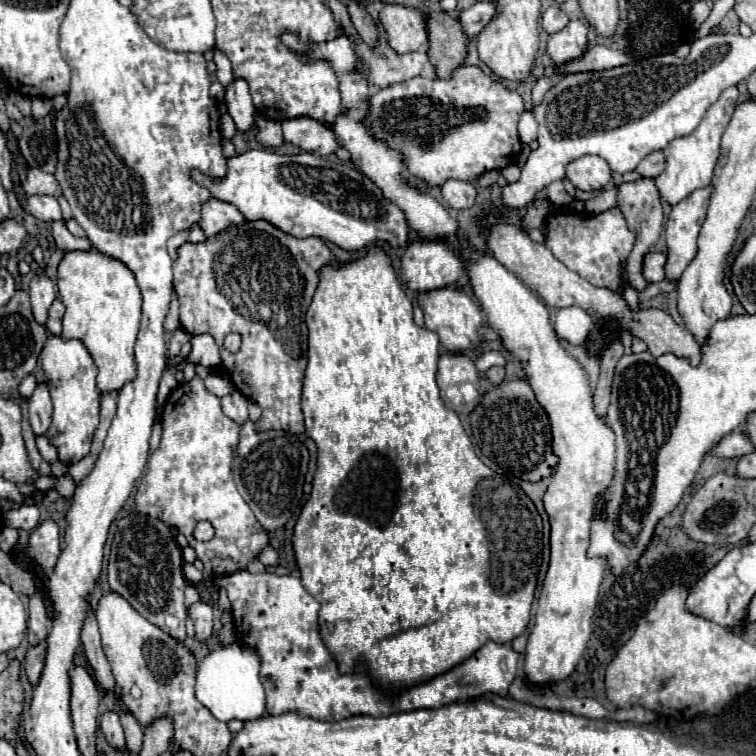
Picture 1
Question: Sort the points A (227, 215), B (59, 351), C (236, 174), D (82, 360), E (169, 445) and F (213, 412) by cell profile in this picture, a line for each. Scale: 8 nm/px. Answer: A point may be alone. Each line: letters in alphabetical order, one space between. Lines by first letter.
A
B D
C
E F

